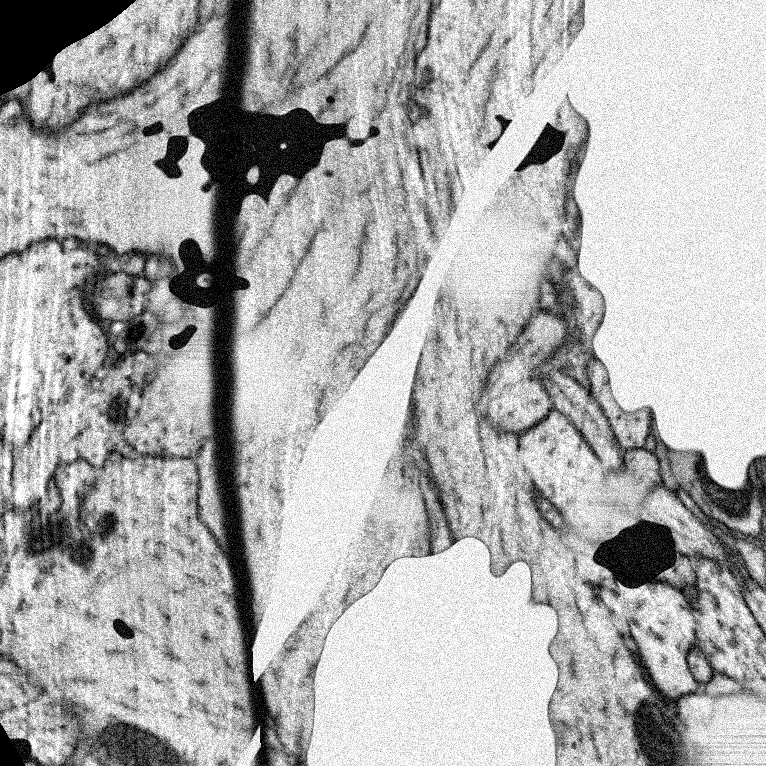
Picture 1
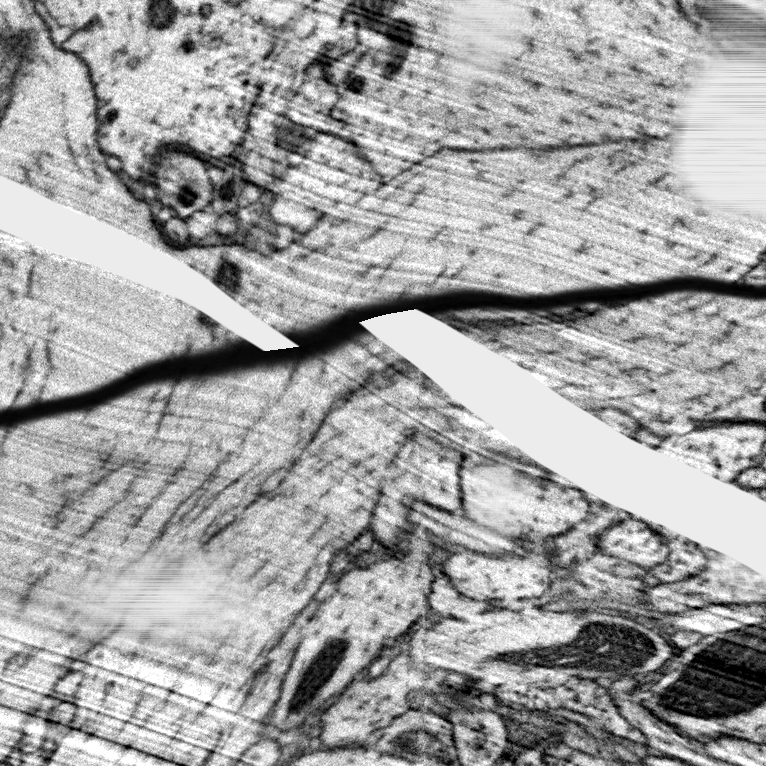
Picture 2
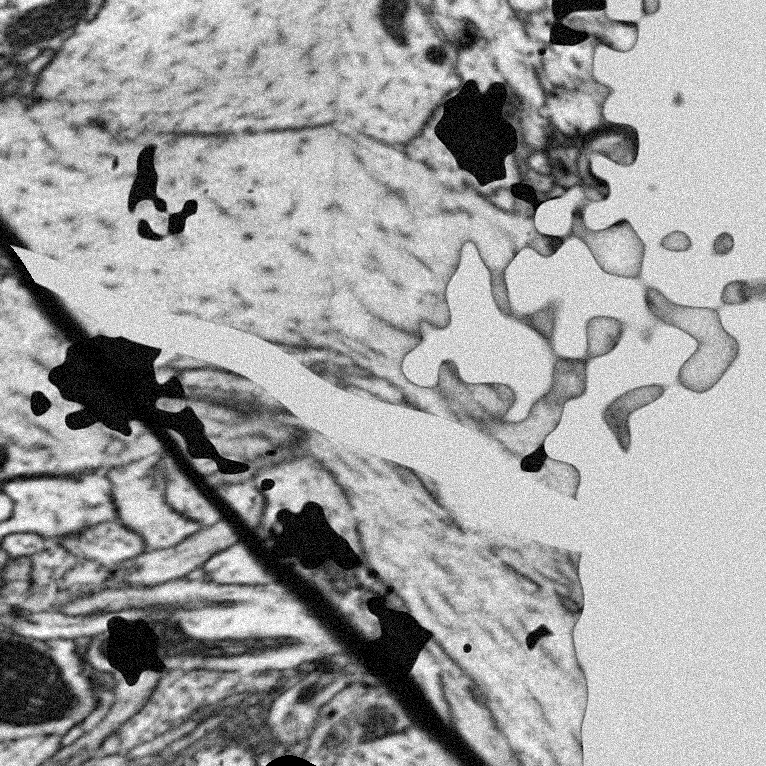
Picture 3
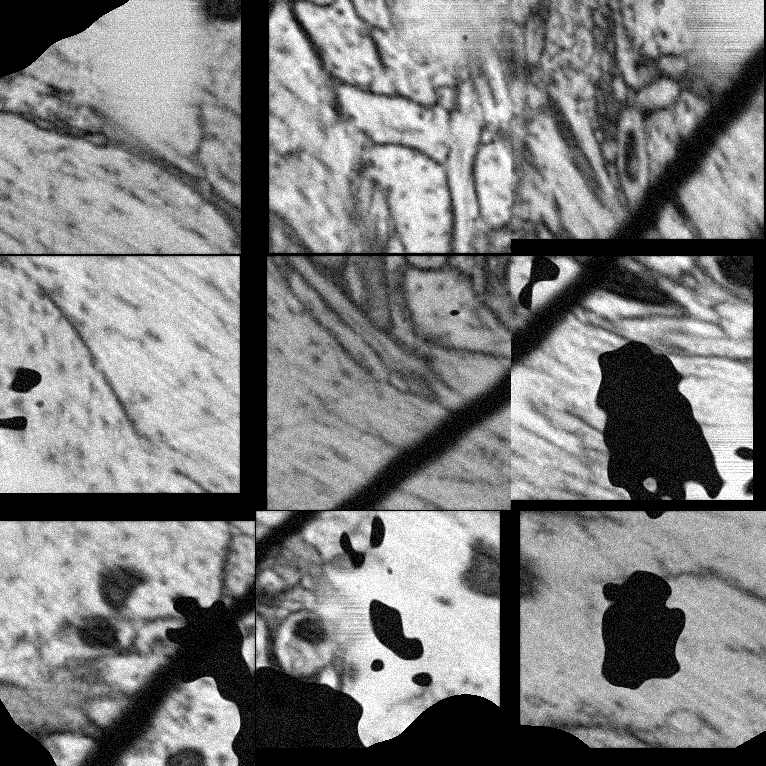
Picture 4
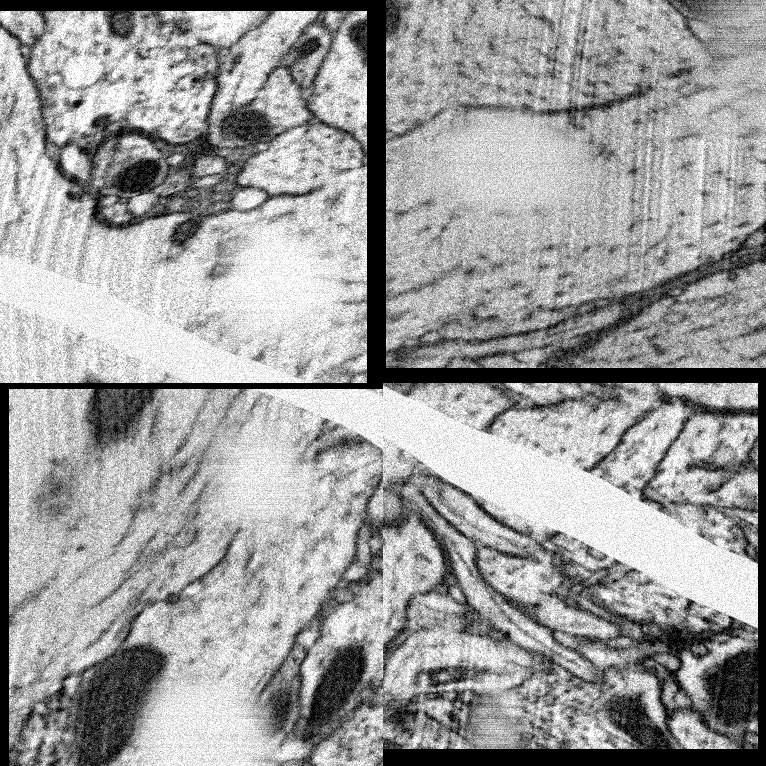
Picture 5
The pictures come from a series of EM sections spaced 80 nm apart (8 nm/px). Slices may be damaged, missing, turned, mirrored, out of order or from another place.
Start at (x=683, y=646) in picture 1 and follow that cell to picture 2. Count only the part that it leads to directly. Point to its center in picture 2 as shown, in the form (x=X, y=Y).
(x=710, y=458)

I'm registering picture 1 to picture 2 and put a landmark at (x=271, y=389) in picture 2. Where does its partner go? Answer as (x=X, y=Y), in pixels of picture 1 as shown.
(x=345, y=259)

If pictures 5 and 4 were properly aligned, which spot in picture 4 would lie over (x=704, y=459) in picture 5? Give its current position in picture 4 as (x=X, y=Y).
(x=363, y=51)

